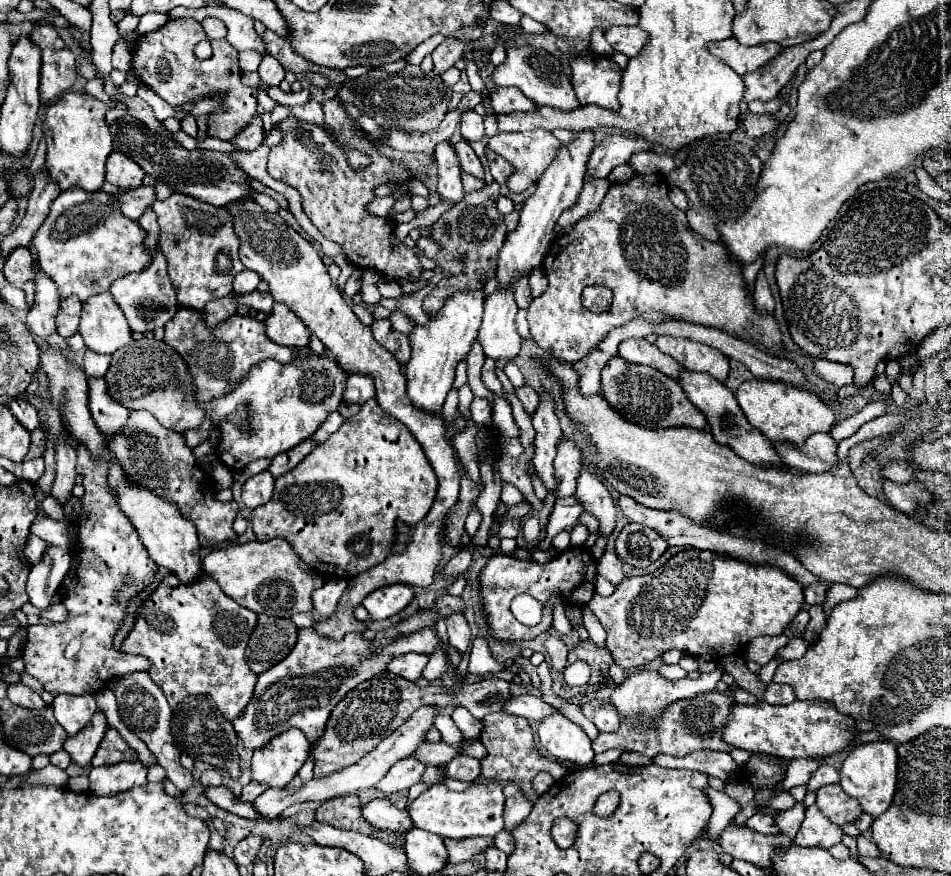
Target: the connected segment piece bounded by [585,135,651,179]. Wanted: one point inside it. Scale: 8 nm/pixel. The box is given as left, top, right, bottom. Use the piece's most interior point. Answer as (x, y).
(616, 149)

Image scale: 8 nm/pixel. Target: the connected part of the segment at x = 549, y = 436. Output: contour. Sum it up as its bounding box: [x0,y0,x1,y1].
[533,395,561,491]

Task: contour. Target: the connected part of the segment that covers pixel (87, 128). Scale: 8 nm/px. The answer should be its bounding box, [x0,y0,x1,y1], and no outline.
[43,93,113,191]

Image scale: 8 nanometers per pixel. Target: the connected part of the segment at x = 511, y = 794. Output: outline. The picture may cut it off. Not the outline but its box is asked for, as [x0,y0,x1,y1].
[503,781,531,831]

